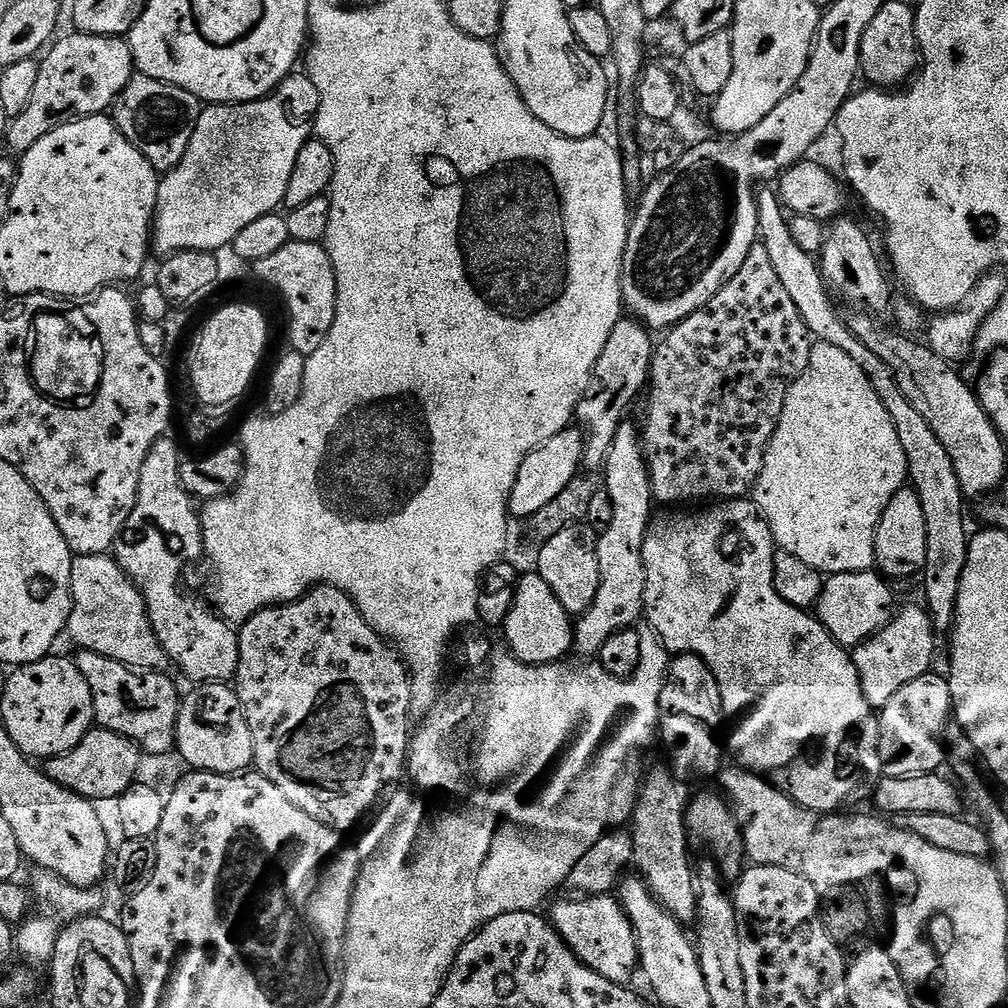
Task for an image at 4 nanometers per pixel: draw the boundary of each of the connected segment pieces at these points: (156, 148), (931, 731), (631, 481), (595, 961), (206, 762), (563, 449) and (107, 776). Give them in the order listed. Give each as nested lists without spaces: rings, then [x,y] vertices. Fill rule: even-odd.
[[[133,74],[122,94],[118,94],[110,115],[116,129],[142,153],[146,162],[150,162],[157,173],[167,174],[182,162],[201,111],[202,102],[194,94],[149,76]]]
[[[930,671],[914,682],[906,682],[884,708],[879,709],[880,717],[880,757],[884,776],[910,778],[939,773],[946,764],[944,735],[952,714],[952,695],[947,679]]]
[[[625,422],[620,425],[618,434],[614,434],[610,454],[602,469],[602,484],[610,494],[610,502],[614,502],[614,518],[608,529],[599,533],[596,542],[600,567],[598,594],[590,610],[583,612],[574,624],[574,652],[584,656],[580,658],[599,657],[602,646],[606,646],[615,632],[633,627],[644,615],[644,535],[654,519],[654,497],[637,425],[635,428],[631,422]]]
[[[615,895],[585,896],[560,900],[552,908],[550,923],[566,942],[566,946],[594,974],[602,974],[615,984],[627,985],[632,975],[637,975],[640,955],[630,926],[630,918]]]
[[[201,684],[180,701],[176,723],[175,751],[197,772],[213,772],[223,776],[243,774],[254,764],[254,738],[246,722],[235,687],[223,684]]]
[[[569,426],[563,432],[554,434],[550,442],[546,442],[541,448],[536,448],[522,462],[522,466],[516,475],[514,490],[508,499],[508,511],[513,517],[516,516],[520,522],[527,521],[528,517],[538,514],[542,506],[547,506],[549,502],[554,502],[566,486],[575,480],[581,471],[584,463],[584,433],[579,427]]]
[[[96,726],[91,732],[86,733],[82,742],[78,742],[78,746],[74,746],[74,750],[47,757],[43,761],[42,771],[51,780],[58,782],[58,786],[79,796],[85,796],[87,800],[112,802],[130,785],[137,783],[140,759],[142,753],[133,740],[127,740],[122,734],[114,734],[110,730]]]

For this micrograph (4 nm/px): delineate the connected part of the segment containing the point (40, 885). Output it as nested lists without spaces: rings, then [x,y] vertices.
[[[43,870],[35,873],[37,876],[30,883],[30,892],[33,897],[36,896],[45,904],[48,909],[41,916],[35,914],[19,921],[18,927],[14,932],[15,951],[24,958],[23,963],[31,966],[33,969],[51,965],[56,937],[58,935],[58,923],[56,916],[68,916],[64,918],[79,918],[81,916],[95,916],[101,911],[100,907],[104,904],[104,896],[100,893],[99,887],[79,888],[62,878],[55,876],[53,872]]]

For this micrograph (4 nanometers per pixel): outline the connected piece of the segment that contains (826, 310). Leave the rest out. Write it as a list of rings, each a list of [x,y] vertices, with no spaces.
[[[760,186],[755,189],[755,196],[758,210],[759,243],[763,244],[766,258],[770,258],[770,266],[774,266],[782,287],[790,293],[794,306],[798,306],[798,314],[802,314],[802,322],[806,322],[809,333],[817,341],[838,346],[838,350],[846,350],[846,354],[850,354],[850,358],[854,358],[854,362],[858,362],[862,374],[866,374],[866,378],[870,378],[870,386],[874,386],[874,394],[878,394],[878,398],[882,398],[882,404],[886,406],[886,412],[890,414],[890,418],[894,422],[894,430],[898,430],[898,442],[902,442],[902,450],[906,450],[908,478],[911,487],[915,488],[918,498],[922,502],[922,514],[926,514],[926,562],[922,573],[925,600],[923,603],[927,607],[928,617],[931,618],[937,633],[951,633],[952,625],[956,623],[958,586],[962,582],[962,570],[966,570],[970,539],[968,524],[964,521],[966,497],[958,482],[958,474],[954,474],[954,462],[950,458],[950,454],[946,454],[946,446],[942,446],[942,442],[938,442],[938,434],[934,434],[934,430],[930,430],[926,418],[922,418],[922,414],[918,414],[918,410],[914,410],[914,406],[910,406],[910,402],[906,402],[906,394],[902,394],[902,386],[898,386],[898,382],[894,378],[894,370],[890,370],[890,366],[886,366],[886,362],[882,362],[882,358],[878,358],[878,354],[874,354],[874,350],[866,350],[866,346],[862,346],[862,342],[858,342],[858,338],[854,338],[854,334],[848,329],[847,321],[836,313],[832,306],[833,297],[830,295],[828,285],[824,283],[824,276],[820,273],[817,257],[811,252],[804,252],[802,246],[798,246],[798,242],[794,242],[792,226],[786,219],[786,209],[780,202],[777,189],[772,186]]]

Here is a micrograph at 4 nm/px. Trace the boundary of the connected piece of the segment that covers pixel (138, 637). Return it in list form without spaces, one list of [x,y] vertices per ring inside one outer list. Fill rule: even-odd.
[[[108,552],[86,554],[85,556],[73,555],[70,586],[72,587],[72,609],[66,636],[67,639],[70,638],[77,644],[75,646],[77,649],[102,654],[114,662],[122,662],[126,667],[142,672],[159,672],[169,667],[168,655],[164,652],[162,642],[158,642],[152,629],[152,623],[148,617],[148,607],[144,605],[144,596],[134,581],[125,574],[115,555]]]

